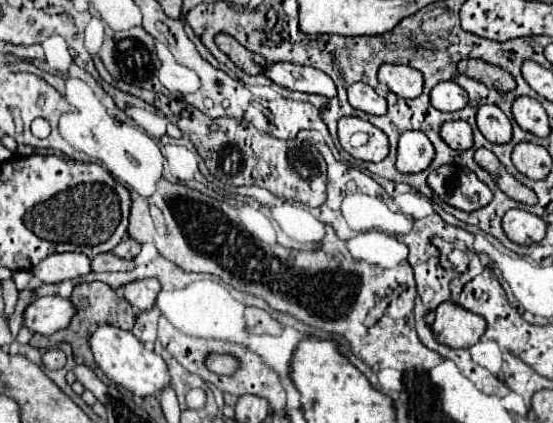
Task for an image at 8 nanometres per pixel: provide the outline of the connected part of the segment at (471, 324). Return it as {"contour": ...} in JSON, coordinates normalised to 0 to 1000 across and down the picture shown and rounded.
{"contour":[[[801,714],[790,728],[790,752],[779,771],[790,809],[812,823],[852,823],[877,785],[877,757],[866,742],[841,733],[819,714]]]}

